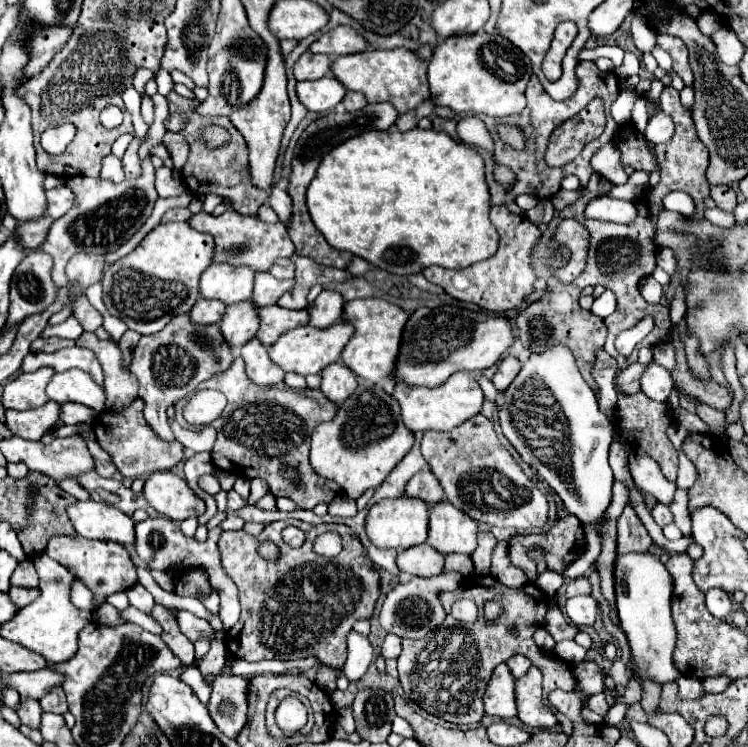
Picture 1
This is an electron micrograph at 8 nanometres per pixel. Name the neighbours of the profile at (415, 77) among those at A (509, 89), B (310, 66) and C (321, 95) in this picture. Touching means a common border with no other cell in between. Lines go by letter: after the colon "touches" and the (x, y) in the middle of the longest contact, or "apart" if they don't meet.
A: touches (426, 73)
B: touches (330, 65)
C: touches (339, 82)

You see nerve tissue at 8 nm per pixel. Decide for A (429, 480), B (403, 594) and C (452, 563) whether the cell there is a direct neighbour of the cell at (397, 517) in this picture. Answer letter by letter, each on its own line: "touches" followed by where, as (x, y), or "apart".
A: touches (417, 498)
B: apart
C: apart

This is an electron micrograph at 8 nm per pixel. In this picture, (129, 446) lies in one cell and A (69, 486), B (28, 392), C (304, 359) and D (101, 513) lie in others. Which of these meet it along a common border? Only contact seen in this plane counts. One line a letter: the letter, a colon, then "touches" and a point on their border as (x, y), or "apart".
A: apart
B: apart
C: apart
D: apart

